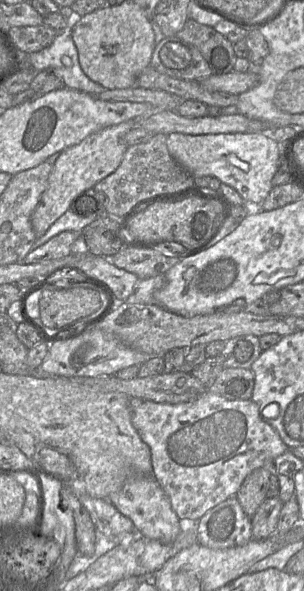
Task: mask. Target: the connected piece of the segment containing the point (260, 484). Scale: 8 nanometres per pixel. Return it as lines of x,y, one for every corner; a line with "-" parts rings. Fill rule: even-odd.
268,460
262,467
252,471
241,484
236,497
244,512
252,518
267,498
269,479
275,473
275,460

